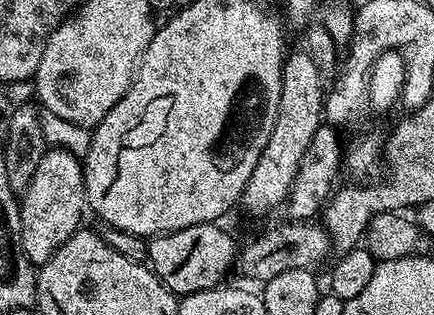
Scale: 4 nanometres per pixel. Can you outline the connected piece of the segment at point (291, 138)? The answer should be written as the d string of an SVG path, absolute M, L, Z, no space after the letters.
M317 24L297 40L293 51L291 49L287 53L278 120L274 120L274 132L270 132L270 140L262 150L258 164L254 164L254 172L250 172L250 180L244 189L242 206L250 213L268 214L287 203L302 156L306 148L310 148L310 140L314 140L314 132L318 132L325 117L324 99L333 77L332 65L336 62L336 50L338 48L332 35Z

